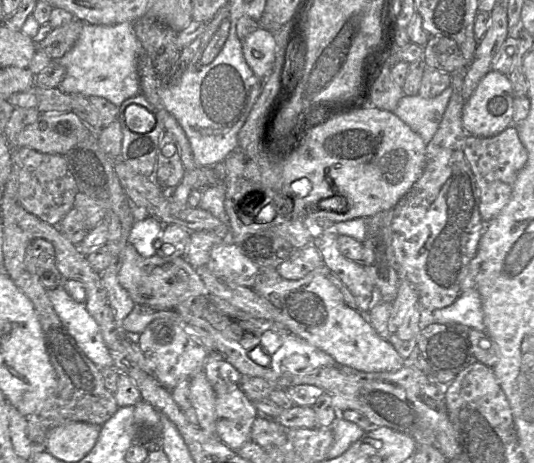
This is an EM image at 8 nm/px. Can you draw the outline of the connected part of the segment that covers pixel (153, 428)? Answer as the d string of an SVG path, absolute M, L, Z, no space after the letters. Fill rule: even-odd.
M141 400L134 408L133 425L135 430L135 444L158 444L161 439L162 424L160 412L152 405Z

